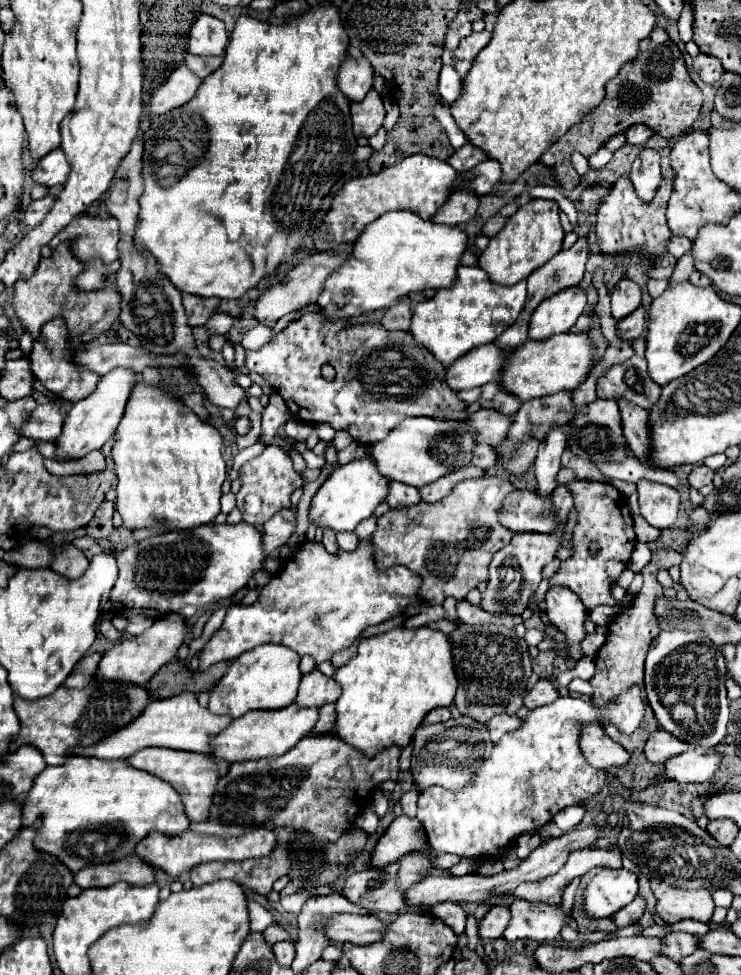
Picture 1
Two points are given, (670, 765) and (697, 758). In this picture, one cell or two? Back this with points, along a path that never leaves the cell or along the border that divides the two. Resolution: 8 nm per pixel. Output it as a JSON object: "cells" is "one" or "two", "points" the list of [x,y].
{"cells":"one","points":[[683,761]]}

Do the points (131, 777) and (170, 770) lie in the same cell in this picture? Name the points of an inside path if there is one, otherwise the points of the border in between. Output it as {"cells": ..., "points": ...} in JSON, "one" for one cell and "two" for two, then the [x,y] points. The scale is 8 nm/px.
{"cells":"two","points":[[128,760],[132,767],[148,771],[148,773],[171,783],[176,788],[176,791],[180,792],[186,815],[191,822]]}

